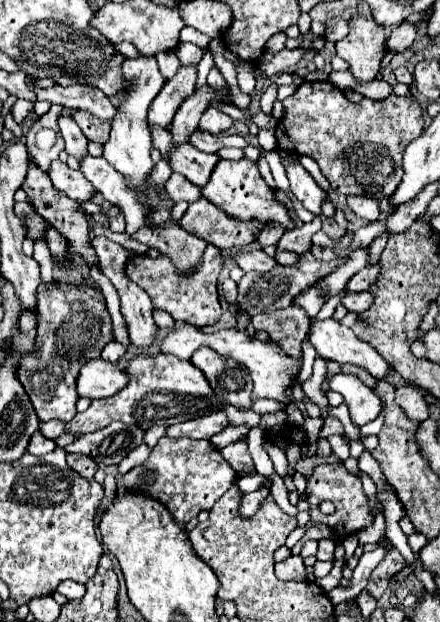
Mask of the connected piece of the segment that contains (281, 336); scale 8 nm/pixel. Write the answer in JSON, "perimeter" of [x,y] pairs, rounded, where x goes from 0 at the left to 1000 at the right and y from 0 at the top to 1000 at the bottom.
{"perimeter":[[[659,492],[627,502],[591,502],[573,508],[573,524],[600,531],[655,572],[686,579],[686,550],[705,524],[705,511],[686,495]]]}

